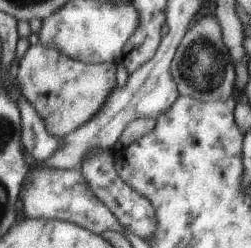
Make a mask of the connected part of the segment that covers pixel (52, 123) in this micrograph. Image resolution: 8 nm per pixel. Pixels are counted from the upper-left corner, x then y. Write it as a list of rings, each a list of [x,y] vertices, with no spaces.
[[[40,42],[30,46],[20,59],[17,81],[22,97],[36,109],[40,119],[44,121],[46,131],[55,138],[62,138],[82,125],[86,125],[104,105],[106,97],[114,91],[116,87],[116,63],[87,64],[83,61],[66,57],[57,49],[44,47]]]

